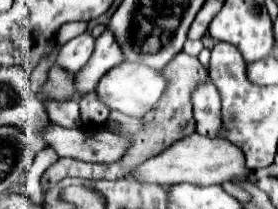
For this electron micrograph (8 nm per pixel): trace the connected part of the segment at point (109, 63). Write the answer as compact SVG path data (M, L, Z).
M106 28L106 32L96 40L96 46L88 64L74 76L74 82L78 84L78 96L92 92L98 80L120 62L122 62L122 52L114 40L114 34Z

